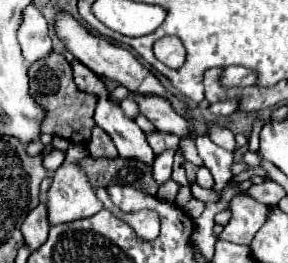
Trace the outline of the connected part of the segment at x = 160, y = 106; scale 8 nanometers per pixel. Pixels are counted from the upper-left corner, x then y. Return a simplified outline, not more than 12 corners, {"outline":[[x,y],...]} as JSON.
{"outline":[[154,94],[130,98],[160,130],[180,138],[192,136],[188,122]]}

